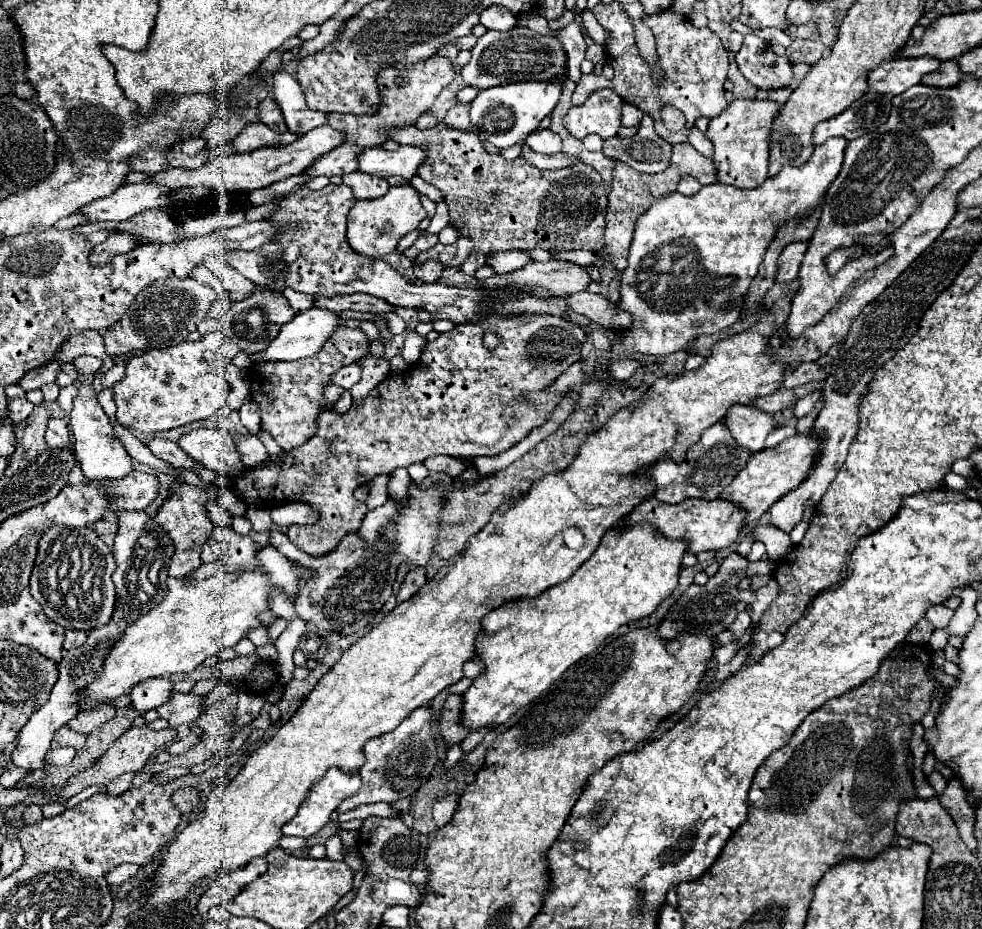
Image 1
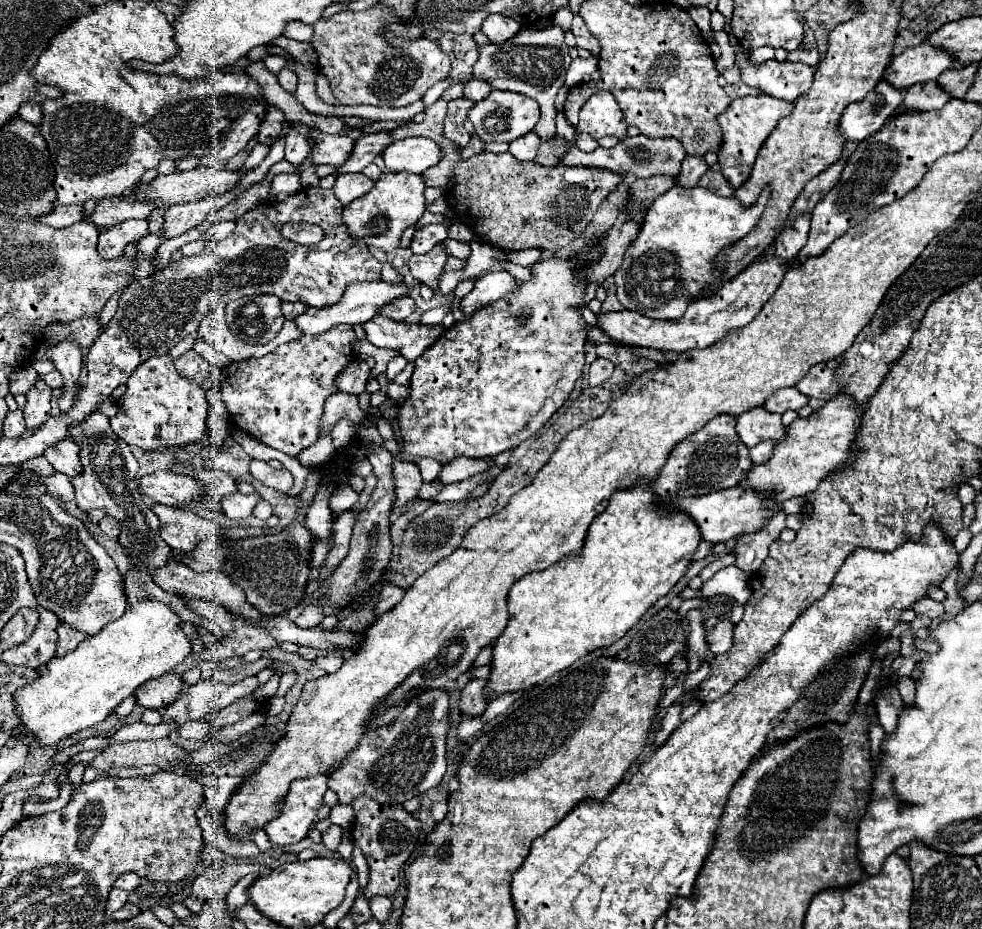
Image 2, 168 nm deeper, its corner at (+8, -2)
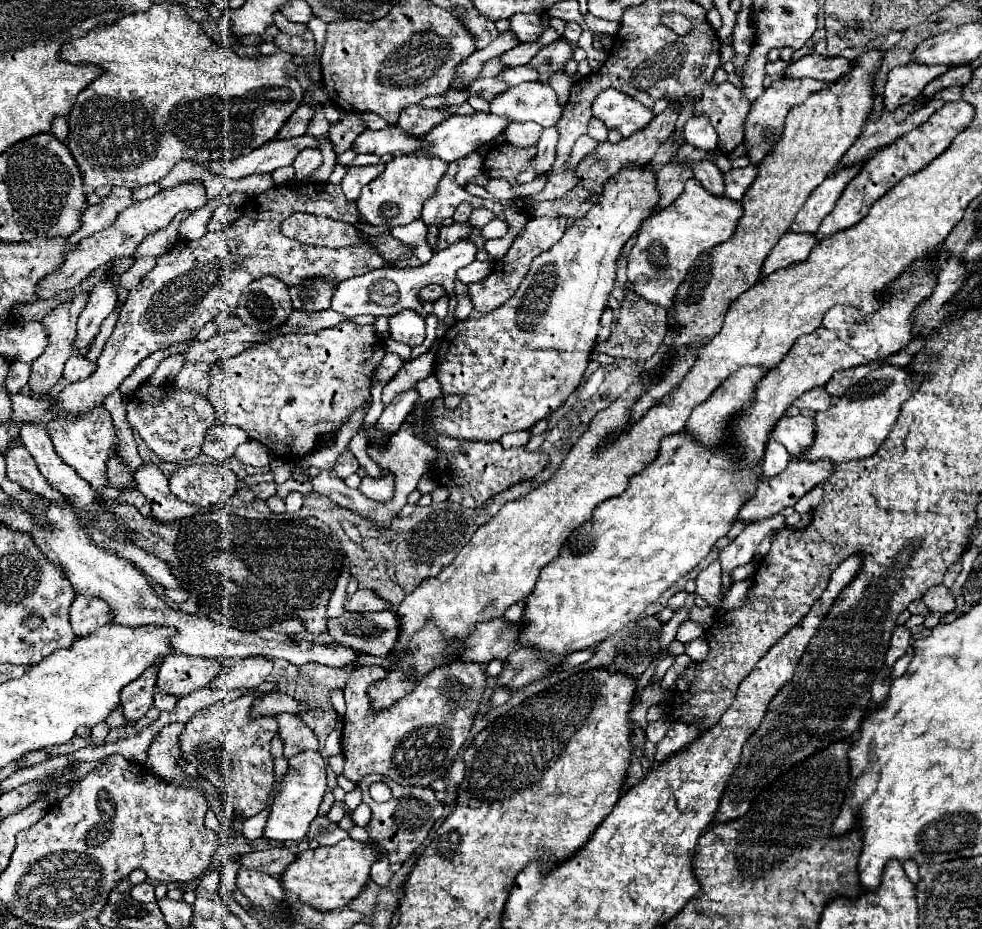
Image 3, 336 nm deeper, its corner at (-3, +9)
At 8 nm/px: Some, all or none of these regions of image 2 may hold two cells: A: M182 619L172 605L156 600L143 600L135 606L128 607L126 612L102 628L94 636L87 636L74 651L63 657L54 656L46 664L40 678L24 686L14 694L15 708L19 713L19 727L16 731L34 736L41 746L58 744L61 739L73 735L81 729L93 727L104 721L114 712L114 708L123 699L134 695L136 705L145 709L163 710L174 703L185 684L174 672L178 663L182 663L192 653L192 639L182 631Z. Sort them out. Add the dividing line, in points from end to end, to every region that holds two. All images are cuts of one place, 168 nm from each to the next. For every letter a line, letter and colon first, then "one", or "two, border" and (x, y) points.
A: two, border (171, 672), (143, 682), (133, 691), (133, 694)

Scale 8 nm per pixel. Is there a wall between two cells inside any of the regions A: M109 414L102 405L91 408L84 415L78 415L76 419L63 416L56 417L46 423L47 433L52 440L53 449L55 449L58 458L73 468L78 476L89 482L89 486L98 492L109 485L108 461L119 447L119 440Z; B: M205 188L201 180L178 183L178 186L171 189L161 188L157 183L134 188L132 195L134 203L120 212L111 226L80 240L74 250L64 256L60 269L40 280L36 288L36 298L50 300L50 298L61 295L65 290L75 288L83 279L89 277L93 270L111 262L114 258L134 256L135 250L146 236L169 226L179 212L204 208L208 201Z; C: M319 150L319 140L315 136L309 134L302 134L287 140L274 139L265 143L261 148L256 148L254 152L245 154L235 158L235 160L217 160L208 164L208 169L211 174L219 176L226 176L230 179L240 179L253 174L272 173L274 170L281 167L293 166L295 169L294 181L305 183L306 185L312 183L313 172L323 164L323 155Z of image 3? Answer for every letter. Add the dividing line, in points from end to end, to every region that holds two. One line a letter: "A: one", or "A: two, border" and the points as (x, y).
A: one
B: two, border (164, 189), (147, 199), (145, 198), (134, 203)
C: two, border (318, 149), (316, 147), (306, 147), (292, 162), (292, 165)

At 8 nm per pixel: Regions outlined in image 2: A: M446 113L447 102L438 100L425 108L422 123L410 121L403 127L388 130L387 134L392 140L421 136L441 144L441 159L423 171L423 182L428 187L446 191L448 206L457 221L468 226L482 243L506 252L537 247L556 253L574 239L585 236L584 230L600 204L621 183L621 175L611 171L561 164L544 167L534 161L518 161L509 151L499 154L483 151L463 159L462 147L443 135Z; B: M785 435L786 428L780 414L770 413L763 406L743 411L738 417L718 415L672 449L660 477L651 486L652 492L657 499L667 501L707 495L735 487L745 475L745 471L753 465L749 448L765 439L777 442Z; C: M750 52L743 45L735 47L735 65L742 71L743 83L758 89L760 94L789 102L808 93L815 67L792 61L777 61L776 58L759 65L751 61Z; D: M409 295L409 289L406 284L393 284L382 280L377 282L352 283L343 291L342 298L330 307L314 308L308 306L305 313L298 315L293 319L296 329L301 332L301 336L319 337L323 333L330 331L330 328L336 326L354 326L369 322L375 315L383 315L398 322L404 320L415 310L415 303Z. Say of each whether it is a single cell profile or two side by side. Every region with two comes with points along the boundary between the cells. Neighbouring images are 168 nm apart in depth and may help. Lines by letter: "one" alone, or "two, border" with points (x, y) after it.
A: one
B: two, border (736, 417), (735, 432), (748, 448)
C: one
D: two, border (407, 296), (396, 297), (386, 303), (378, 313)

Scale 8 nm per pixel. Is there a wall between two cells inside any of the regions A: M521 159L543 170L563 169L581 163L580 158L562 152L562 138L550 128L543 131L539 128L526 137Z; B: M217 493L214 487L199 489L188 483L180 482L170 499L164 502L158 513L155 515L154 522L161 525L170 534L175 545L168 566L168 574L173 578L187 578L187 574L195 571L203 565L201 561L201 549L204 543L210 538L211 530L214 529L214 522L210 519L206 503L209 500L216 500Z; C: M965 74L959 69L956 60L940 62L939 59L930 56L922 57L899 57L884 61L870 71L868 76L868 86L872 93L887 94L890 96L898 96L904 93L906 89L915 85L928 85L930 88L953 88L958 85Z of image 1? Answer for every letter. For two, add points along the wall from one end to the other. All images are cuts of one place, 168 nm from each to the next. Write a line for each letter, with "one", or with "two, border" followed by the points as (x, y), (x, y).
A: two, border (523, 144), (542, 154), (561, 152)
B: one
C: two, border (941, 62), (937, 68), (928, 72), (920, 80), (921, 82)

